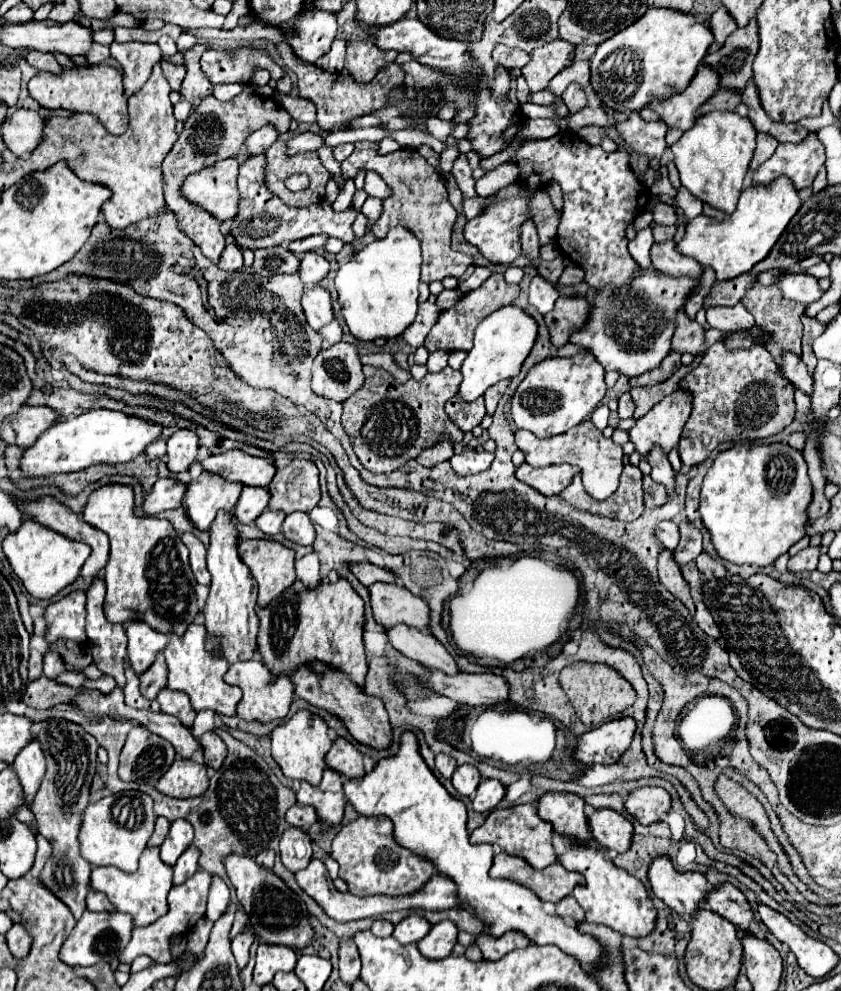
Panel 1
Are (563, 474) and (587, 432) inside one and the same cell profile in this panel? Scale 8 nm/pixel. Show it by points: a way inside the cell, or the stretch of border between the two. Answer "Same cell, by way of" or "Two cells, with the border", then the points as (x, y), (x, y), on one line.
Two cells, with the border (526, 461), (527, 464), (530, 464), (532, 467), (535, 468), (544, 468), (545, 466), (559, 465), (564, 463), (572, 464), (580, 468), (580, 473)

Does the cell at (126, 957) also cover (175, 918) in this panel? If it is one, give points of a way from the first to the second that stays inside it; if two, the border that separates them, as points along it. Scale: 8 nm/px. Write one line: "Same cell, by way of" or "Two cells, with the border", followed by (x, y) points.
Same cell, by way of (148, 935)

